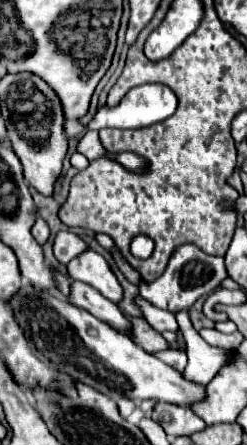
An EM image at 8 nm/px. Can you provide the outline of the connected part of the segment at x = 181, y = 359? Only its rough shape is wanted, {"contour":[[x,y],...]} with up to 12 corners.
{"contour":[[167,349],[155,353],[161,361],[183,371],[187,355],[181,349]]}

